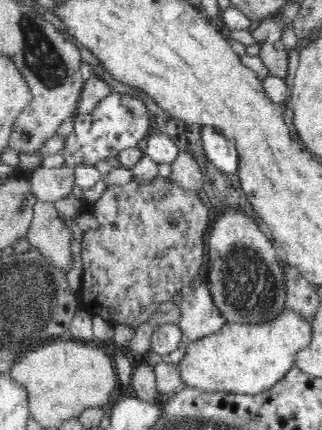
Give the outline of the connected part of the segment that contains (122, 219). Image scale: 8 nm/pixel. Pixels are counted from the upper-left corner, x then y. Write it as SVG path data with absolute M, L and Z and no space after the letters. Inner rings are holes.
M171 176L154 177L152 183L138 183L134 177L124 185L108 185L106 193L98 203L92 205L94 216L98 219L98 229L88 229L82 239L82 301L83 310L90 314L102 315L104 319L124 319L124 321L108 321L112 326L116 323L129 325L136 329L144 323L160 304L170 302L176 291L188 286L200 271L204 261L204 245L206 229L208 229L208 209L204 201L198 199L196 192L184 191L173 181ZM192 225L192 243L186 243L190 237Z

